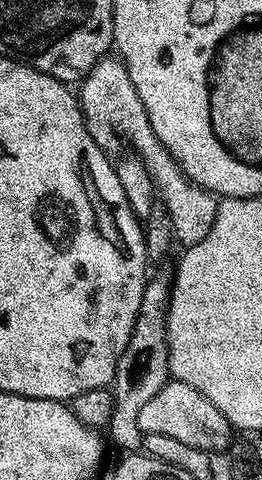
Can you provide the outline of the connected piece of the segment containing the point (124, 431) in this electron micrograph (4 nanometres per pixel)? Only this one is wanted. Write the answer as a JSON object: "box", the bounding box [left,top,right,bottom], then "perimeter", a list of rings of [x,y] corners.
{"box":[106,272,173,454],"perimeter":[[[160,272],[149,275],[142,290],[142,306],[138,310],[138,318],[134,322],[134,330],[130,342],[126,342],[126,350],[116,364],[116,376],[113,378],[110,391],[112,393],[112,413],[106,425],[107,439],[117,444],[128,454],[137,451],[134,443],[141,435],[138,426],[138,413],[162,386],[170,379],[168,370],[168,311],[172,297],[173,273]]]}

